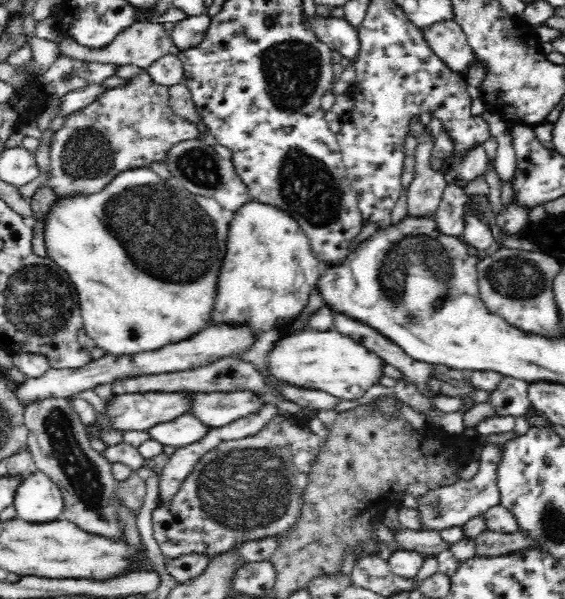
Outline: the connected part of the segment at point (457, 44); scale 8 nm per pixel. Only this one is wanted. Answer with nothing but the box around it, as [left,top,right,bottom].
[420,19,472,73]

